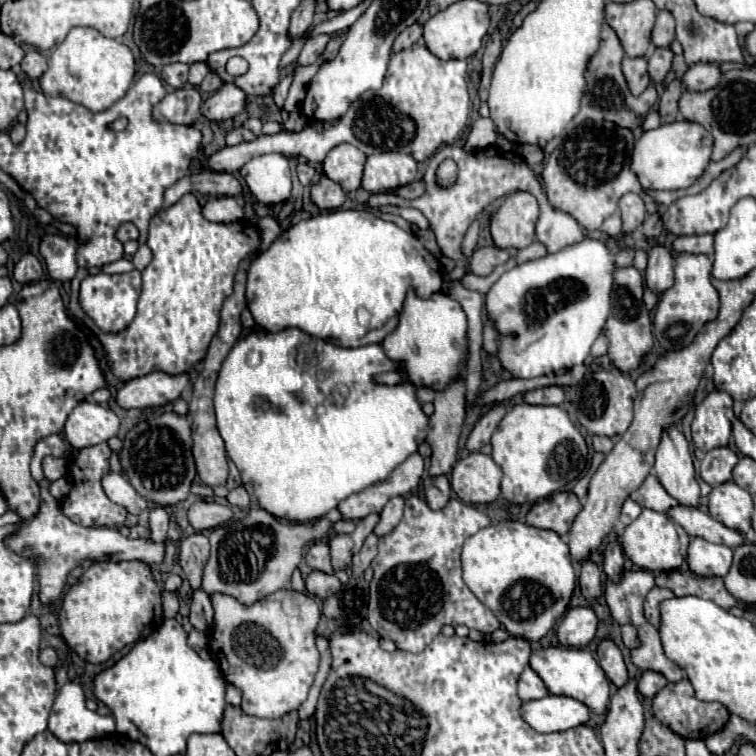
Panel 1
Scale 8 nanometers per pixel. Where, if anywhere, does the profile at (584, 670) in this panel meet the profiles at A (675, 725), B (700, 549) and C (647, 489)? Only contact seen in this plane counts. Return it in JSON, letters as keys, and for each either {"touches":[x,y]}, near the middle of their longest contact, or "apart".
{"A":"apart","B":"apart","C":"apart"}

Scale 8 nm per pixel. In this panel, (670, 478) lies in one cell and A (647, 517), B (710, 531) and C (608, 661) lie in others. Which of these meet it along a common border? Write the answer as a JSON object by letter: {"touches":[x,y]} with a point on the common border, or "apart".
{"A":"apart","B":{"touches":[690,506]},"C":"apart"}

